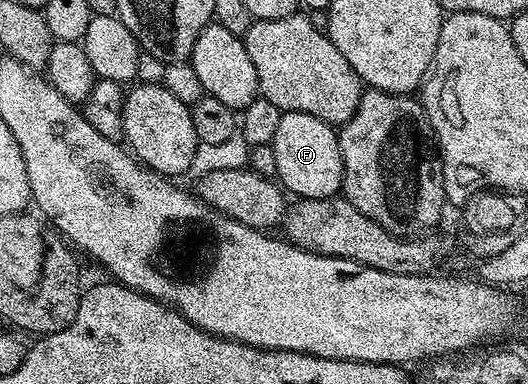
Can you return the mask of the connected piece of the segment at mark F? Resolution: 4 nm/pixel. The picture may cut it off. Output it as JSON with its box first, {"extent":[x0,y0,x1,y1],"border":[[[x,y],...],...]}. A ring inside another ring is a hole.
{"extent":[270,113,343,199],"border":[[[283,113],[270,147],[277,159],[275,177],[288,194],[296,193],[294,196],[299,199],[325,199],[342,190],[343,160],[339,135],[321,119],[304,113]]]}

